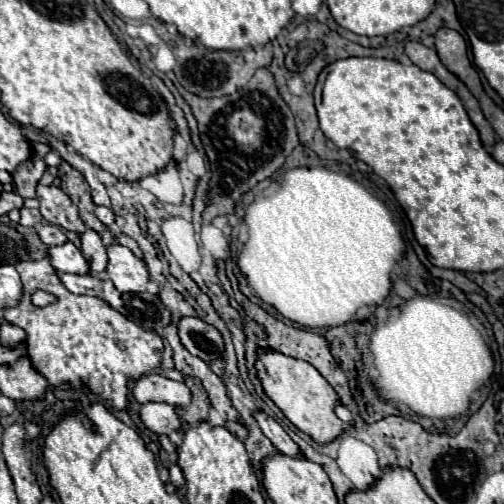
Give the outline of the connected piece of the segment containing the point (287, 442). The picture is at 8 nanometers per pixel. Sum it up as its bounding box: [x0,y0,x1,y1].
[255,412,301,458]

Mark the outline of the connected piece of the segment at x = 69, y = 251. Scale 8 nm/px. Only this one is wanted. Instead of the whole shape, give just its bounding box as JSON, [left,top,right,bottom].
[49,242,89,274]

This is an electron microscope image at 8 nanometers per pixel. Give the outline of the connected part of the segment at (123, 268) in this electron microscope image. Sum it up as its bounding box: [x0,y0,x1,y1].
[107,244,149,292]

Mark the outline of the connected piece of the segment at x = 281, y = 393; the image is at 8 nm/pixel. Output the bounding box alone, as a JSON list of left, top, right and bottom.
[255,352,351,444]

